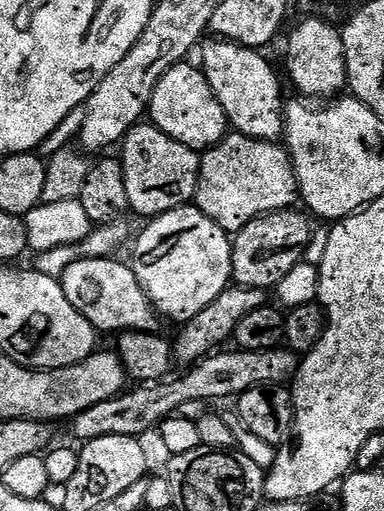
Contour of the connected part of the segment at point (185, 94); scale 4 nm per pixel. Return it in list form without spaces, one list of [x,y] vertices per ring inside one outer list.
[[[188,61],[177,63],[160,78],[147,114],[153,127],[192,151],[203,153],[230,134],[230,124],[222,105],[218,105],[218,97],[214,97],[214,89],[210,89],[203,70],[199,66],[191,67],[190,64]]]

